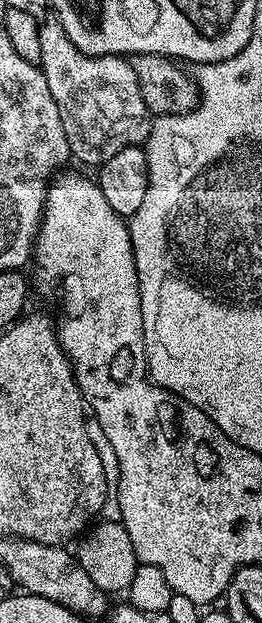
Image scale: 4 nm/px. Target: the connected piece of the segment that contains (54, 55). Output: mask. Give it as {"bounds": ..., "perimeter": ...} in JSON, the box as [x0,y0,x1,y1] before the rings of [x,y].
{"bounds":[38,16,152,166],"perimeter":[[[47,16],[38,26],[40,67],[52,98],[56,98],[71,157],[82,164],[101,166],[112,154],[120,154],[120,150],[145,145],[152,116],[146,111],[129,59],[84,54],[66,37],[57,16]]]}

